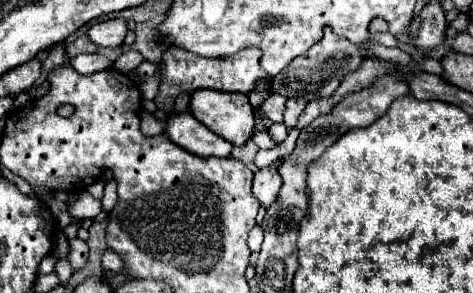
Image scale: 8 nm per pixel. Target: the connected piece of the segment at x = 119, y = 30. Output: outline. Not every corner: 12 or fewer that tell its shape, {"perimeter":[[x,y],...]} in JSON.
{"perimeter":[[110,19],[88,29],[88,39],[100,47],[120,47],[126,21]]}

